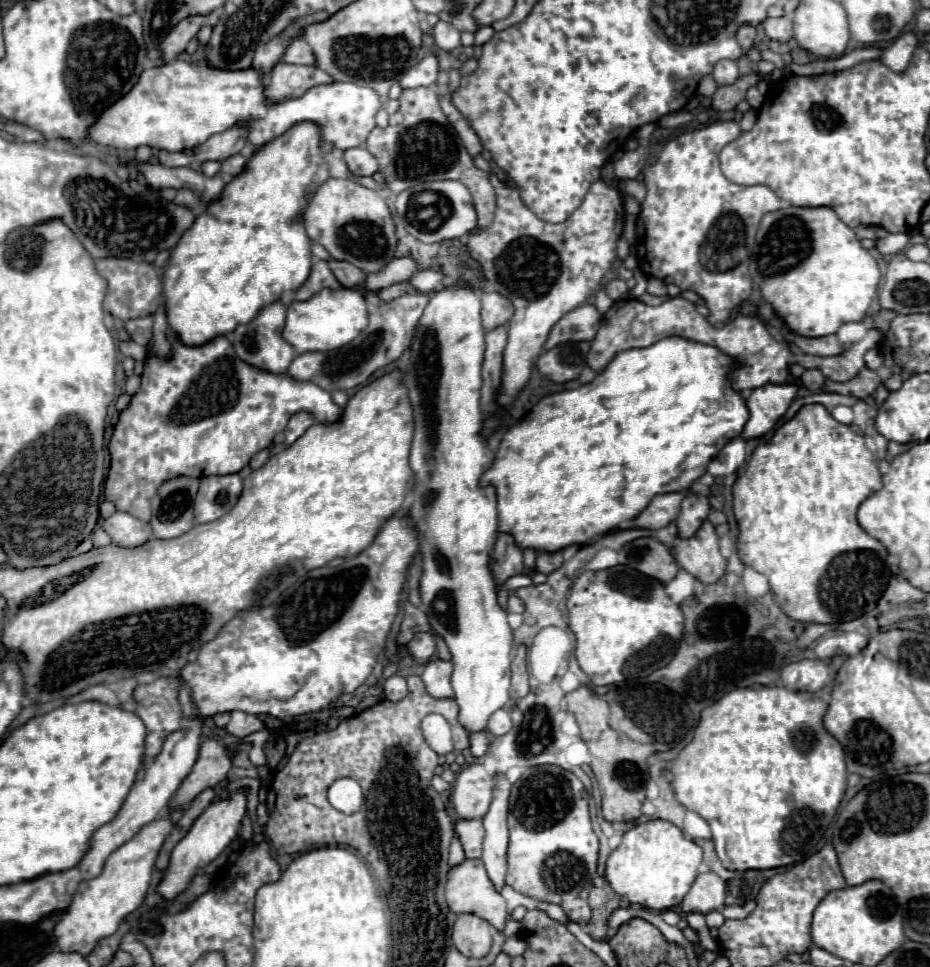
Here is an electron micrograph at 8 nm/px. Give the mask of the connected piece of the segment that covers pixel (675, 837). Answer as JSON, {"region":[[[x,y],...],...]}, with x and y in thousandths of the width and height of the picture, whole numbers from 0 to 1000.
{"region":[[[698,848],[698,850],[685,852],[676,860],[672,860],[666,877],[661,877],[653,887],[651,908],[657,914],[657,918],[666,927],[676,931],[678,935],[691,935],[702,941],[719,941],[719,939],[730,937],[734,933],[737,925],[741,922],[743,914],[747,912],[747,908],[752,904],[754,885],[756,885],[756,879],[745,869],[737,867],[734,860],[726,852],[722,852],[717,848]]]}

